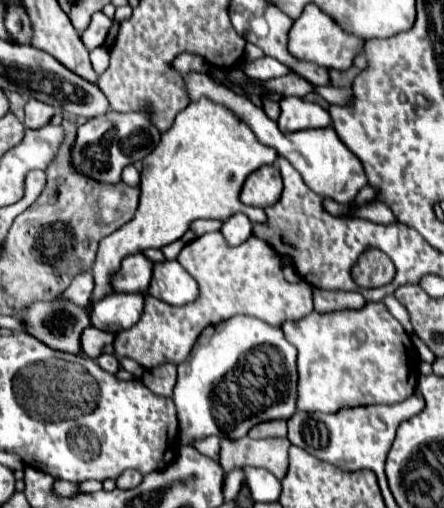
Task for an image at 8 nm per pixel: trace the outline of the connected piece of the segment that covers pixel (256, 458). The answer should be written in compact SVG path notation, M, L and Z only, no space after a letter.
M250 437L220 441L220 465L224 471L238 467L262 467L274 473L278 479L284 477L288 467L288 447L290 441L284 439L260 439L254 441Z

